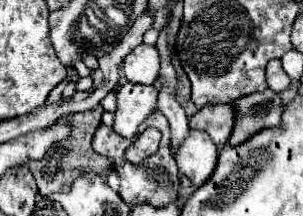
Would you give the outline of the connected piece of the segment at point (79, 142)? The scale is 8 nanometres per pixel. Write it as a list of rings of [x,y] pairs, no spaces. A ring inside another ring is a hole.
[[[97,104],[97,108],[93,108],[93,110],[73,112],[73,114],[65,114],[65,116],[61,118],[61,122],[67,122],[67,124],[71,126],[71,134],[67,136],[67,140],[61,140],[57,146],[53,146],[53,148],[47,152],[47,160],[49,160],[51,164],[55,164],[55,170],[41,170],[41,160],[31,164],[31,172],[33,172],[35,180],[37,180],[39,194],[47,196],[47,194],[53,194],[53,192],[69,192],[73,180],[75,180],[77,176],[81,176],[83,172],[95,172],[95,174],[99,174],[101,178],[107,178],[107,174],[113,170],[113,160],[107,158],[107,156],[99,156],[99,154],[91,148],[93,134],[95,134],[95,130],[97,130],[97,126],[101,124],[101,114],[103,114],[103,108],[101,108],[101,104]]]

